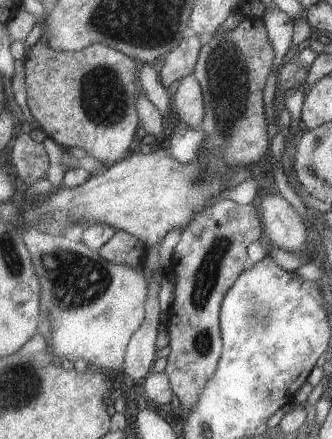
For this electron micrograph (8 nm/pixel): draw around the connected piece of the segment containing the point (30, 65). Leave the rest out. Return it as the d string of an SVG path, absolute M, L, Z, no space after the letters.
M39 39L24 61L27 104L30 112L44 133L61 147L68 149L77 146L88 156L103 160L105 168L94 173L90 172L90 175L101 173L118 163L134 149L136 130L141 126L141 118L136 106L138 94L143 92L138 82L140 63L105 44L96 43L79 51L57 51L48 42L48 39Z

